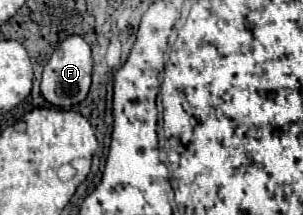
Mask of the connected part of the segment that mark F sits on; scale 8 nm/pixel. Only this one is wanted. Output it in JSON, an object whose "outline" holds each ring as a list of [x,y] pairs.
{"outline":[[[69,36],[59,44],[59,48],[51,54],[49,62],[43,68],[43,80],[41,80],[43,98],[49,104],[65,110],[77,106],[79,102],[85,100],[91,88],[91,68],[93,68],[93,60],[91,60],[89,44],[81,36]]]}

